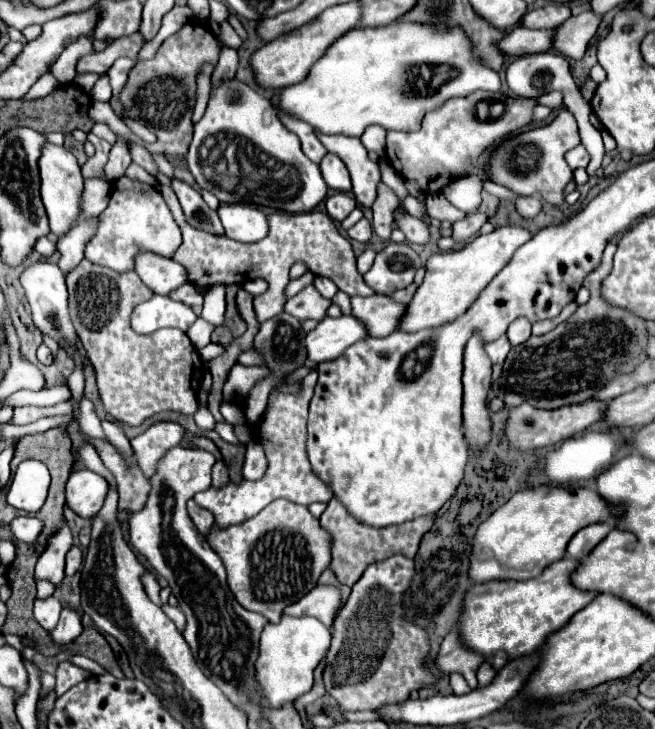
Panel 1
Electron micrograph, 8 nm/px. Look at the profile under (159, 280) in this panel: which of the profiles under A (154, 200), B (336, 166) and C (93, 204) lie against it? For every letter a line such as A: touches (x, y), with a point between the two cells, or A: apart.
A: touches (152, 254)
B: apart
C: apart

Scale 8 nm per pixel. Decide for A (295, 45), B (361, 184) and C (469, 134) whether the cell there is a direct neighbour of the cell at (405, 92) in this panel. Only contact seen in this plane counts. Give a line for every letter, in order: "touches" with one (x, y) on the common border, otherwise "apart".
A: touches (318, 59)
B: touches (336, 134)
C: touches (441, 106)

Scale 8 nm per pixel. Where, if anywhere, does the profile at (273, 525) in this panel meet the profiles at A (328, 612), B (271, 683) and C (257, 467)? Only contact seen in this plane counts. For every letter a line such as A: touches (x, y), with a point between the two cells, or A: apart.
A: touches (300, 599)
B: touches (276, 621)
C: apart

